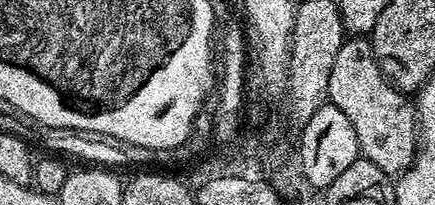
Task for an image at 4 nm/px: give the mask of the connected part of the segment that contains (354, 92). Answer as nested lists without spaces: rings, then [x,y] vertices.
[[[346,39],[341,45],[339,54],[335,54],[335,66],[331,66],[328,103],[343,110],[343,114],[347,114],[347,119],[355,129],[357,151],[364,159],[375,162],[375,166],[379,166],[379,170],[383,170],[391,178],[412,166],[419,151],[417,109],[414,101],[406,93],[400,92],[383,74],[383,70],[379,70],[379,62],[375,58],[372,43],[368,39]]]

